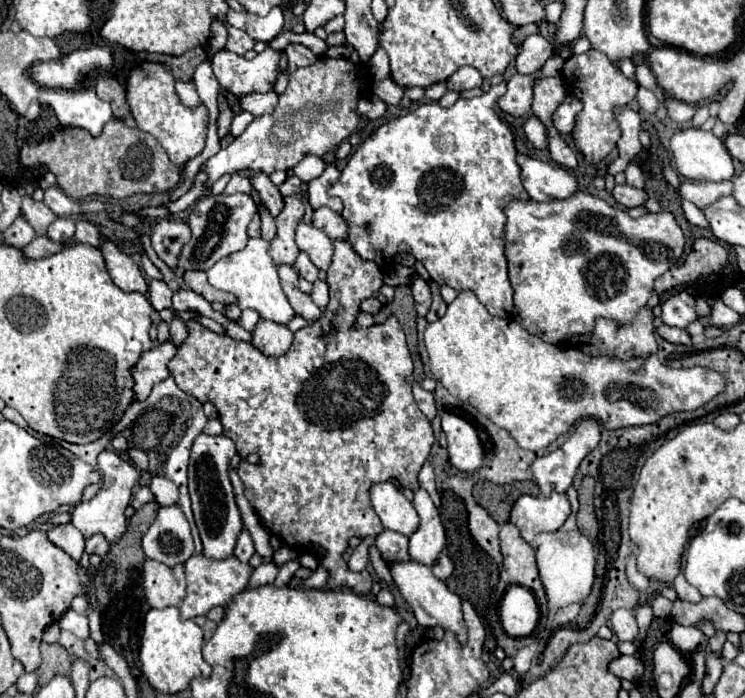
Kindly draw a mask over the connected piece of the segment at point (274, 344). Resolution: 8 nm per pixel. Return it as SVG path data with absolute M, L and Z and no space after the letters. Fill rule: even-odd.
M260 320L252 332L252 344L266 356L280 356L290 348L292 336L294 334L284 324Z

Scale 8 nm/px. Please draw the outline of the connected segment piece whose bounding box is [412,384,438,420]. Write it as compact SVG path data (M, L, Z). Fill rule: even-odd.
M414 384L414 386L412 386L412 392L414 392L416 404L418 404L418 408L424 412L424 416L426 416L428 420L434 420L434 416L438 414L434 394L432 394L432 392L426 392L420 384Z

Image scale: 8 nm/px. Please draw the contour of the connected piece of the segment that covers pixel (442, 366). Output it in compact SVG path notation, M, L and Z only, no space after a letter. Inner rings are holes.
M460 292L456 300L448 304L446 314L438 322L428 324L424 332L424 344L430 354L432 376L442 382L452 396L468 402L496 426L508 430L524 450L546 448L560 434L568 432L574 422L584 418L598 418L608 430L622 426L642 426L658 422L662 416L672 412L692 412L724 390L724 378L714 370L698 366L688 370L672 370L662 366L656 356L628 362L612 360L608 356L592 358L574 348L548 344L524 330L524 326L520 326L516 320L490 316L474 292ZM638 366L644 370L642 374L634 372Z

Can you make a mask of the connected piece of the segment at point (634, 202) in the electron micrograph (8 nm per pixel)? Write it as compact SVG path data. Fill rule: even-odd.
M628 184L624 186L618 186L612 190L612 196L616 198L618 204L626 206L626 208L634 208L634 206L644 206L644 202L648 200L648 194L644 190L638 190L638 188L632 188Z

